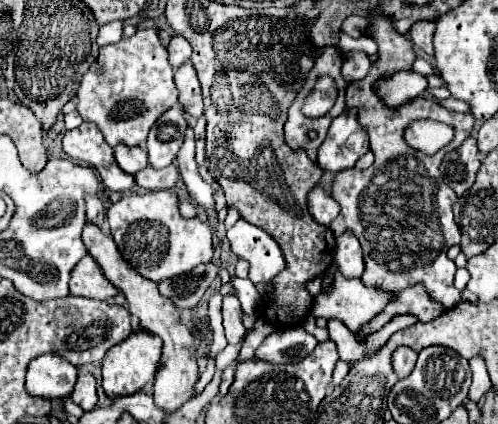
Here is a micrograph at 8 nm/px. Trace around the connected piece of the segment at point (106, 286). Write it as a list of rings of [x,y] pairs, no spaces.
[[[86,255],[72,271],[70,293],[106,301],[118,295],[118,289],[106,279],[106,275],[102,275],[102,269],[98,267],[98,263],[90,255]]]

